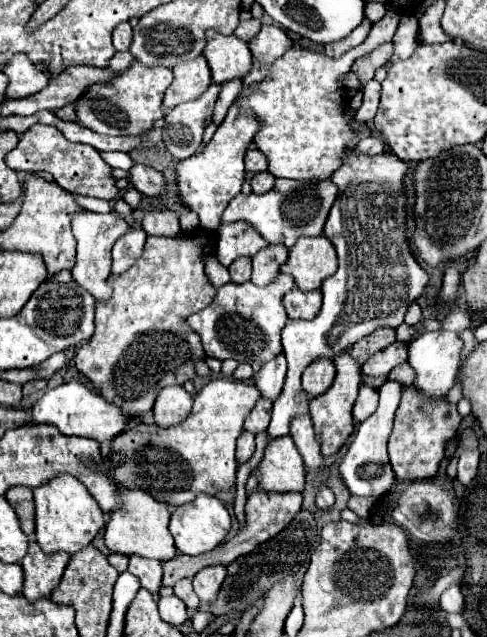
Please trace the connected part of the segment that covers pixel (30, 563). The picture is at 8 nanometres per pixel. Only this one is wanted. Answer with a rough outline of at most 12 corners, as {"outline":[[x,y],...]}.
{"outline":[[28,543],[22,559],[28,601],[48,597],[70,555]]}

